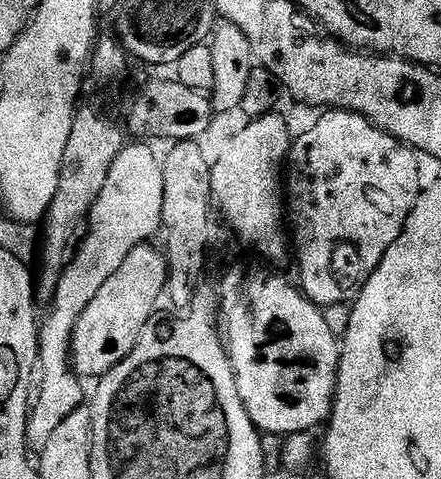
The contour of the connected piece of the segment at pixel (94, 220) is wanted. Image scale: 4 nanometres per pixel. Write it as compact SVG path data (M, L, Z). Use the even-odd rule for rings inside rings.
M137 140L132 144L126 144L121 149L119 156L115 156L115 164L111 164L111 172L107 172L107 184L103 184L103 190L99 192L97 199L93 204L93 209L87 217L87 225L83 231L83 237L80 239L75 253L70 261L69 267L65 270L65 275L61 277L57 285L57 291L53 294L49 315L44 315L43 321L39 326L39 385L35 390L35 401L32 403L29 412L29 423L27 424L27 440L29 449L33 452L39 452L47 448L47 440L51 440L51 432L71 416L87 398L87 390L83 385L82 379L78 377L73 368L71 361L71 351L73 348L73 333L75 324L79 316L95 300L99 293L99 288L115 276L119 264L127 260L127 256L134 248L139 245L148 243L153 233L155 235L162 229L161 217L163 216L163 172L161 171L162 161L159 156L153 152L149 144Z

